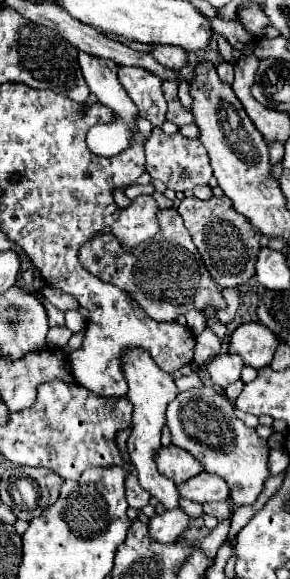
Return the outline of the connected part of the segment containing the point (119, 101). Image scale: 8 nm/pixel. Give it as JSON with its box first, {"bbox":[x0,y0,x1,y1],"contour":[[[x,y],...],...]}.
{"bbox":[78,53,138,157],"contour":[[[78,53],[78,63],[80,63],[80,69],[82,69],[86,85],[90,87],[90,93],[94,93],[98,97],[98,101],[102,105],[110,107],[112,113],[114,113],[114,121],[110,121],[106,125],[90,127],[90,131],[86,135],[86,143],[88,143],[90,151],[94,151],[96,155],[102,155],[102,157],[120,155],[122,151],[126,151],[134,143],[138,107],[134,107],[134,101],[130,99],[130,95],[124,91],[124,87],[118,81],[118,77],[116,77],[118,65],[116,63],[110,63],[106,59],[94,59],[92,55],[82,55],[82,53]]]}

